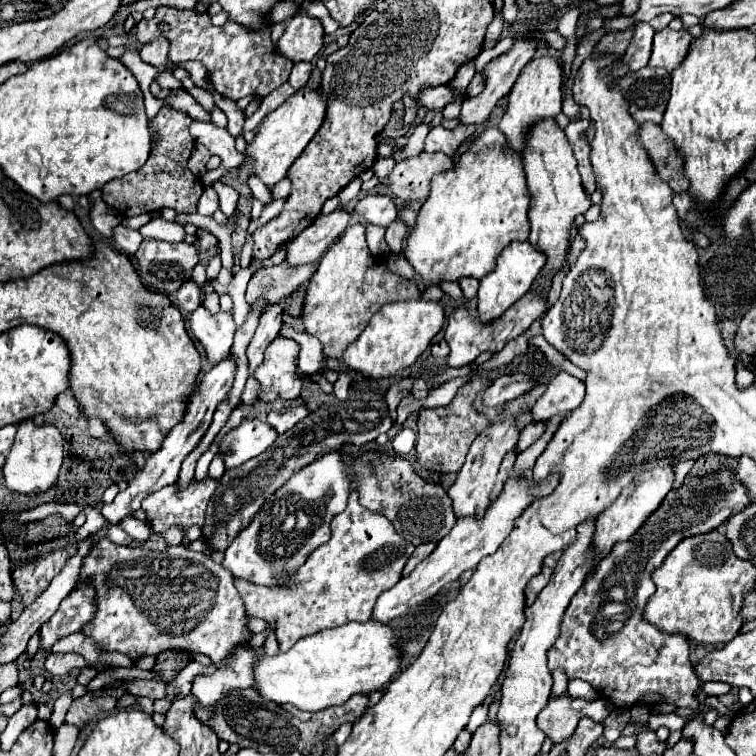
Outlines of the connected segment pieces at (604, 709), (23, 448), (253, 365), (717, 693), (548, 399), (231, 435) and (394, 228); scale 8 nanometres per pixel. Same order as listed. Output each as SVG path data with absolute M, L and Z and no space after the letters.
M565 691L563 695L549 697L545 709L537 717L537 725L545 731L547 737L553 739L553 743L561 743L573 735L581 717L603 721L611 711L613 705L609 701L597 699L589 703L585 699L573 699Z
M31 419L19 423L19 431L15 437L15 443L5 459L3 465L3 477L5 485L11 491L23 493L23 495L35 495L45 493L57 483L59 471L63 465L63 437L55 425L41 425L37 427Z
M281 299L277 303L269 303L265 313L259 319L259 327L247 347L247 357L249 357L249 371L257 369L263 361L263 351L269 347L273 337L279 335L281 323L283 323L283 313L287 307L287 299Z
M705 683L703 689L705 689L707 695L713 695L713 697L721 697L721 695L731 691L731 687L725 685L725 683Z
M559 373L549 383L549 389L531 407L533 423L543 423L557 413L569 413L585 399L585 385L569 373Z
M245 419L237 429L229 431L219 443L219 453L223 455L225 469L239 467L251 457L261 455L275 439L277 433L267 423L259 419Z
M397 219L395 223L389 225L389 229L387 229L387 233L385 233L385 239L387 239L387 245L389 245L389 249L391 249L393 253L399 253L399 251L403 249L403 239L405 239L405 235L407 235L407 225L405 225L401 219Z

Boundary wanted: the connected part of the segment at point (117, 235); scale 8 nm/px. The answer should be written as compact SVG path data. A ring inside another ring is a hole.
M123 225L115 227L113 243L115 243L115 247L117 247L117 249L121 249L123 253L133 255L133 253L139 249L141 241L143 241L143 237L141 237L141 233L139 233L139 231L131 231L131 229L123 227Z

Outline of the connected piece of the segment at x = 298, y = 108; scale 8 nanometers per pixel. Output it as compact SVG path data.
M303 87L303 89L295 91L289 99L285 99L283 105L279 105L273 113L269 113L263 119L263 123L259 127L259 133L255 135L255 141L247 145L245 153L255 157L255 167L251 167L245 161L239 167L239 181L247 183L247 177L253 169L267 187L285 179L293 161L301 155L301 151L307 147L307 143L313 139L313 135L321 129L323 119L325 119L325 111L327 111L327 103L325 103L325 97L323 97L321 89Z

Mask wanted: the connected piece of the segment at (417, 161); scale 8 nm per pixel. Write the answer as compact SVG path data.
M419 153L415 157L397 161L395 169L389 173L389 193L391 197L403 201L421 201L429 197L429 181L435 173L453 167L451 157L445 153Z

